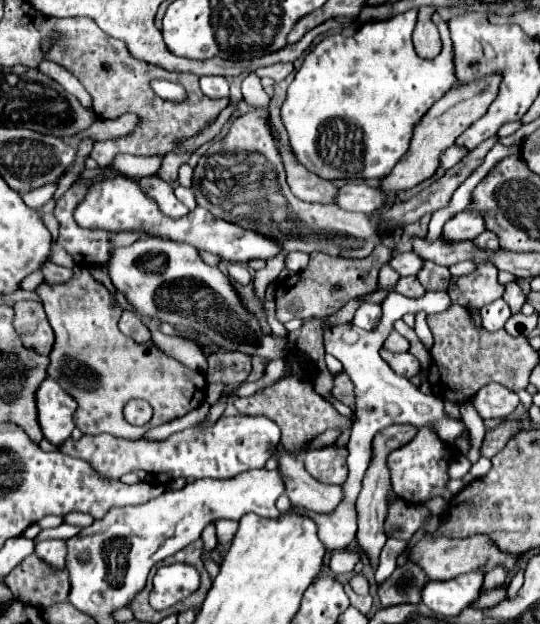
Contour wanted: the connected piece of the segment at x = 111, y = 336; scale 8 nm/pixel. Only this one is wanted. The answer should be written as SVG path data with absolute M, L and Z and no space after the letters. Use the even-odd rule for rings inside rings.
M74 266L72 280L68 280L64 284L56 284L56 286L42 282L38 286L36 294L42 298L50 326L56 334L56 342L54 342L54 348L50 352L48 376L54 378L78 402L78 408L74 412L74 424L82 434L104 434L104 432L108 432L112 436L142 438L148 430L162 426L166 422L172 422L176 418L182 418L184 414L194 410L198 406L198 402L204 402L206 376L202 372L190 370L184 364L172 360L170 356L160 352L154 346L154 342L136 344L134 340L124 336L118 328L122 308L116 304L114 296L100 282L96 282L90 276L88 268ZM132 398L144 398L154 408L154 416L146 426L138 428L138 426L132 426L124 420L122 408Z

